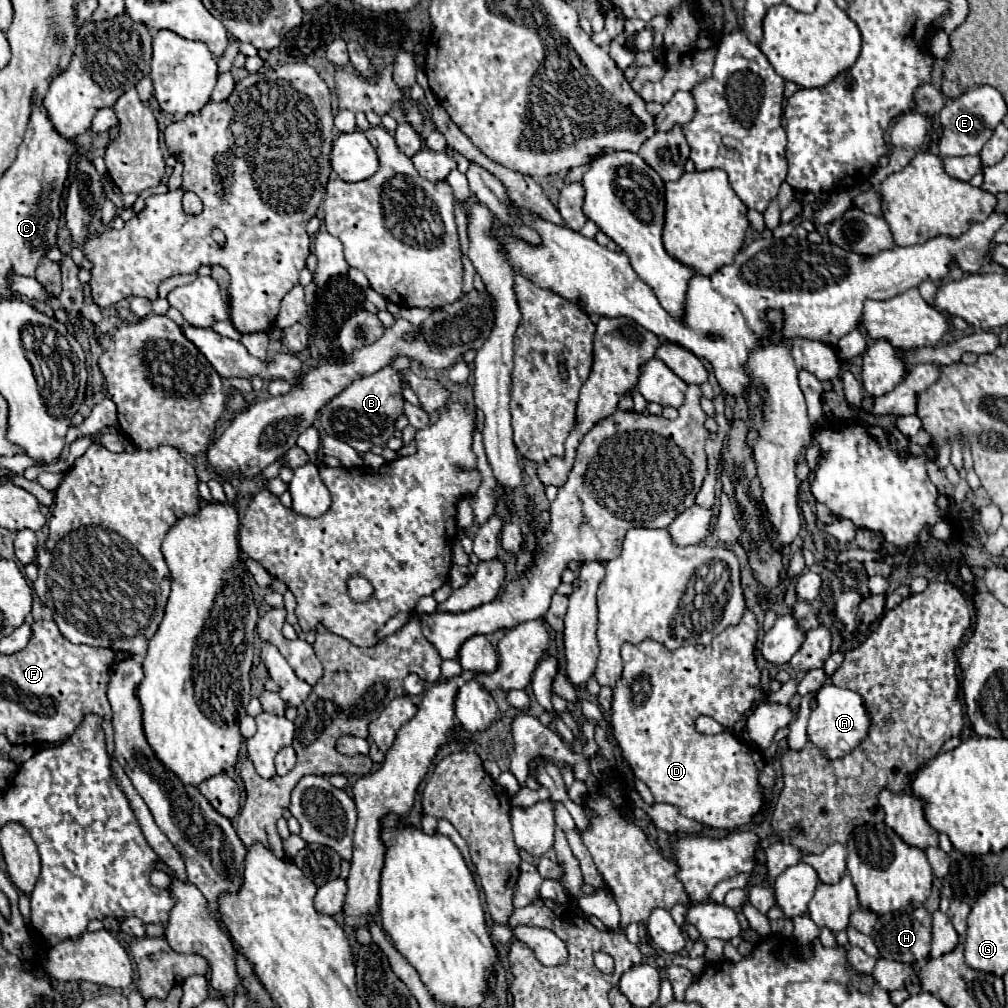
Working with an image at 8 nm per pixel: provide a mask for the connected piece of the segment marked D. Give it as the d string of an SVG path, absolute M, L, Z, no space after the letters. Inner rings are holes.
M744 610L744 616L736 626L728 626L706 646L680 646L676 650L666 650L666 646L654 640L622 646L624 672L612 698L612 732L622 748L622 756L628 760L634 776L650 788L654 802L672 804L682 816L718 830L744 826L762 808L762 786L758 786L758 774L762 772L762 766L766 766L766 758L760 748L742 742L732 732L734 724L742 720L752 702L766 696L760 686L760 668L754 658L758 630L754 612ZM700 714L712 716L726 726L726 732L704 738L704 734L694 726Z

